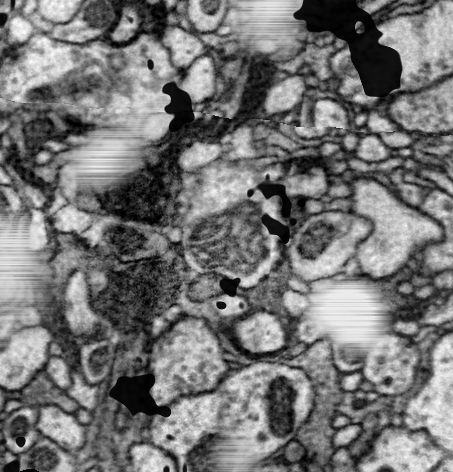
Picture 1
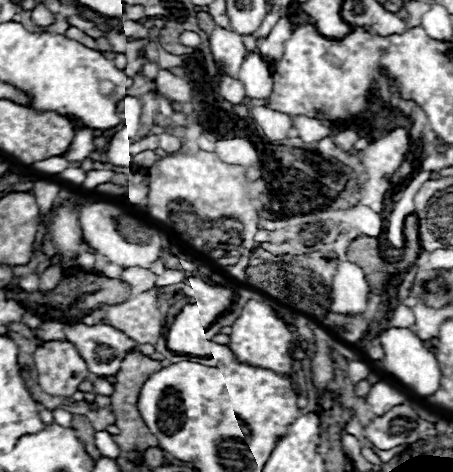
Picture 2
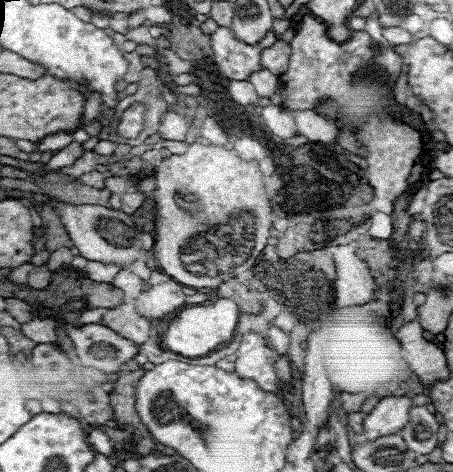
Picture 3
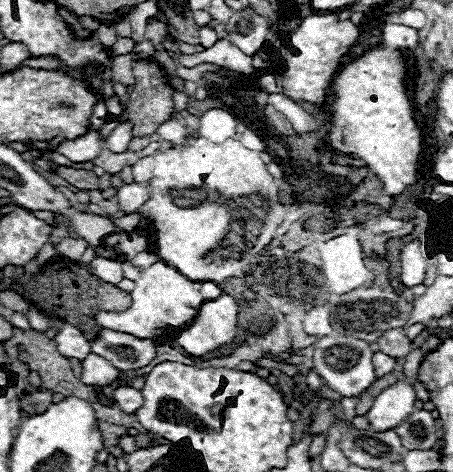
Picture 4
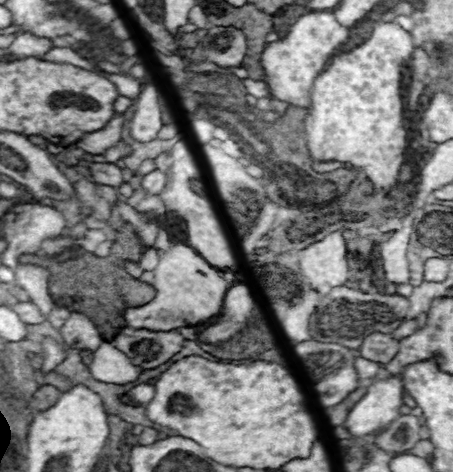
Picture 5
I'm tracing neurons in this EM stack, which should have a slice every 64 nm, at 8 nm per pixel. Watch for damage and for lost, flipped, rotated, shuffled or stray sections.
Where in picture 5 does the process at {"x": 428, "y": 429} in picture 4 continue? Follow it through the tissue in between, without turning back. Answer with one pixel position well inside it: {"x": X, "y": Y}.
{"x": 403, "y": 435}

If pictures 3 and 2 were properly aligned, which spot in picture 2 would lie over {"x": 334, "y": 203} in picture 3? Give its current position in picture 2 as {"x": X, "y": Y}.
{"x": 325, "y": 202}

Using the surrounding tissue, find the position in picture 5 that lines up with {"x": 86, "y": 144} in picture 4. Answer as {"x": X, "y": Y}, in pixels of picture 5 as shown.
{"x": 105, "y": 136}

